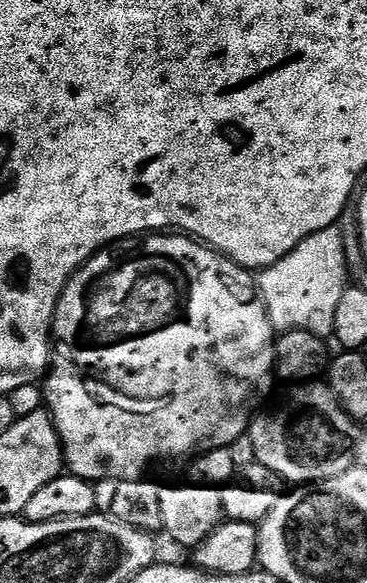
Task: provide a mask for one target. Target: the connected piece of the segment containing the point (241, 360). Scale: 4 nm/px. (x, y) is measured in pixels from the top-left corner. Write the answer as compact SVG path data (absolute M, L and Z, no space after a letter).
M143 233L123 239L103 247L84 266L78 268L60 293L60 301L56 305L50 366L44 379L44 403L54 419L58 436L62 439L62 454L69 474L91 481L140 479L147 474L146 470L153 463L158 463L161 459L178 459L181 455L190 457L205 447L230 447L238 437L248 431L252 422L250 406L269 385L270 375L272 379L275 374L276 332L261 298L252 294L255 287L255 276L245 267L233 263L226 255L219 254L212 247L192 237L176 233Z

